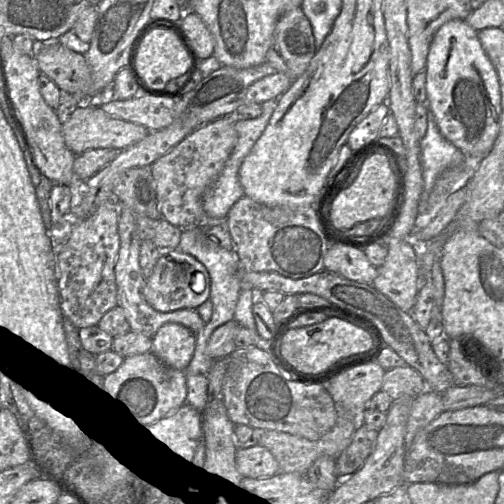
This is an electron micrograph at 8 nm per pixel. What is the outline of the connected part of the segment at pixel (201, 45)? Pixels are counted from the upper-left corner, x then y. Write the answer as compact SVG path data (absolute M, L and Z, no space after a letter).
M188 10L179 22L200 60L213 56L214 39L203 20Z

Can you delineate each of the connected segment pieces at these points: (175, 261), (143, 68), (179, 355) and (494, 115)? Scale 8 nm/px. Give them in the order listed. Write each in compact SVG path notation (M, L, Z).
M178 249L164 251L153 273L146 278L143 296L147 303L160 312L178 309L197 309L210 297L211 280L206 267L195 257Z
M155 28L141 42L135 66L145 83L156 89L186 73L191 61L176 34L168 29Z
M167 323L152 337L152 352L166 365L185 371L194 355L196 334L185 326Z
M463 20L444 23L432 40L425 67L428 110L434 115L442 136L471 160L479 160L493 148L503 110L498 74L481 45L478 32Z

